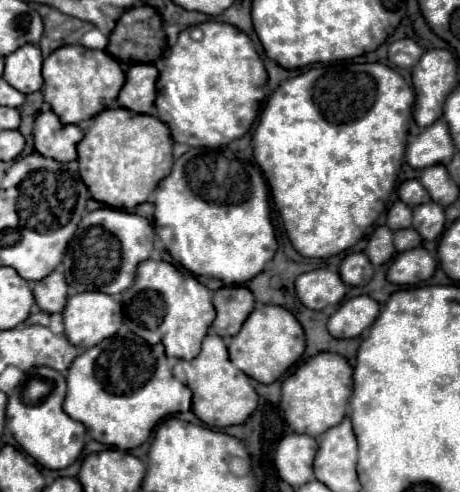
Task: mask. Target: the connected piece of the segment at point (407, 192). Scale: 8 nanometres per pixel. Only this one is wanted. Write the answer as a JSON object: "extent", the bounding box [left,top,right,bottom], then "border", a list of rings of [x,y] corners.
{"extent":[398,180,430,208],"border":[[[408,180],[408,182],[404,182],[404,184],[400,186],[398,194],[400,194],[400,200],[402,200],[404,204],[408,204],[410,208],[414,208],[414,206],[418,206],[418,204],[430,202],[428,192],[422,188],[422,184],[420,184],[418,180]]]}

